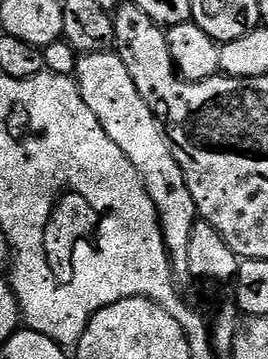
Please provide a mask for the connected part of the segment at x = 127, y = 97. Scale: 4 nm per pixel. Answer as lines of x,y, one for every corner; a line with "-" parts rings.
115,51
83,53
76,61
74,79
80,88
82,102
90,106
102,130
110,134
114,146
118,146
118,150
130,158
134,170
138,170
146,194
150,194
150,202
154,202
160,219
168,261
172,264
172,275
177,278
187,277
190,230
198,219
196,203
194,194
190,194
190,186
186,186
184,172
172,153
174,145
164,133
159,118
150,110
150,106
146,106
142,94
138,94
138,86
134,86
126,66
122,66
122,58

